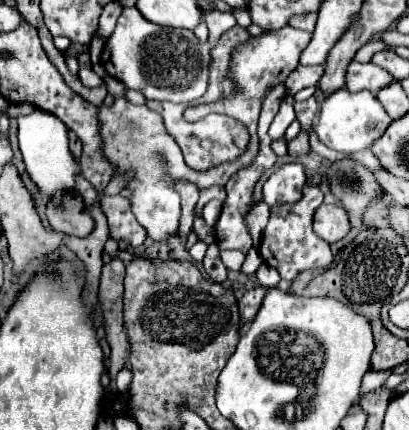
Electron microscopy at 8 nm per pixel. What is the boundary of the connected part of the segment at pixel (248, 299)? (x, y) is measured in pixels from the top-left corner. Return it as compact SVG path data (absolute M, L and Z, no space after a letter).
M258 286L258 288L248 290L248 292L238 300L238 308L240 308L240 326L248 324L248 322L258 314L266 292L268 292L268 288Z

